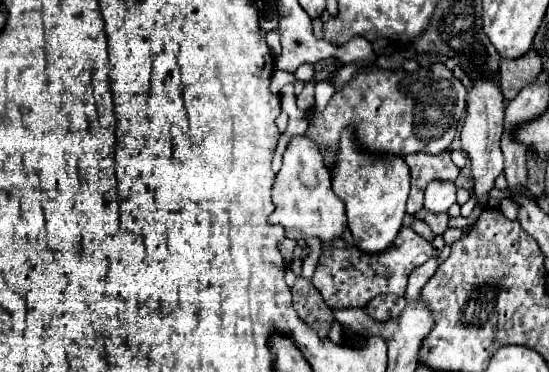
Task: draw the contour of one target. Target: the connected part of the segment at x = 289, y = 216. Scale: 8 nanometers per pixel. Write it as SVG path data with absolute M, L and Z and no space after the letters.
M306 134L290 138L282 154L282 168L276 176L272 196L276 210L270 220L284 226L287 238L304 240L308 236L318 236L322 242L332 242L342 236L346 228L344 202L332 192L330 170L324 166L318 144Z

